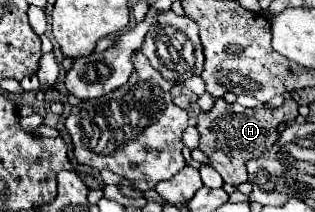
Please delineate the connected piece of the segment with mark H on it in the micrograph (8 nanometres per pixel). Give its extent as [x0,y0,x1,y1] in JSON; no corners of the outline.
[196,99,298,187]

